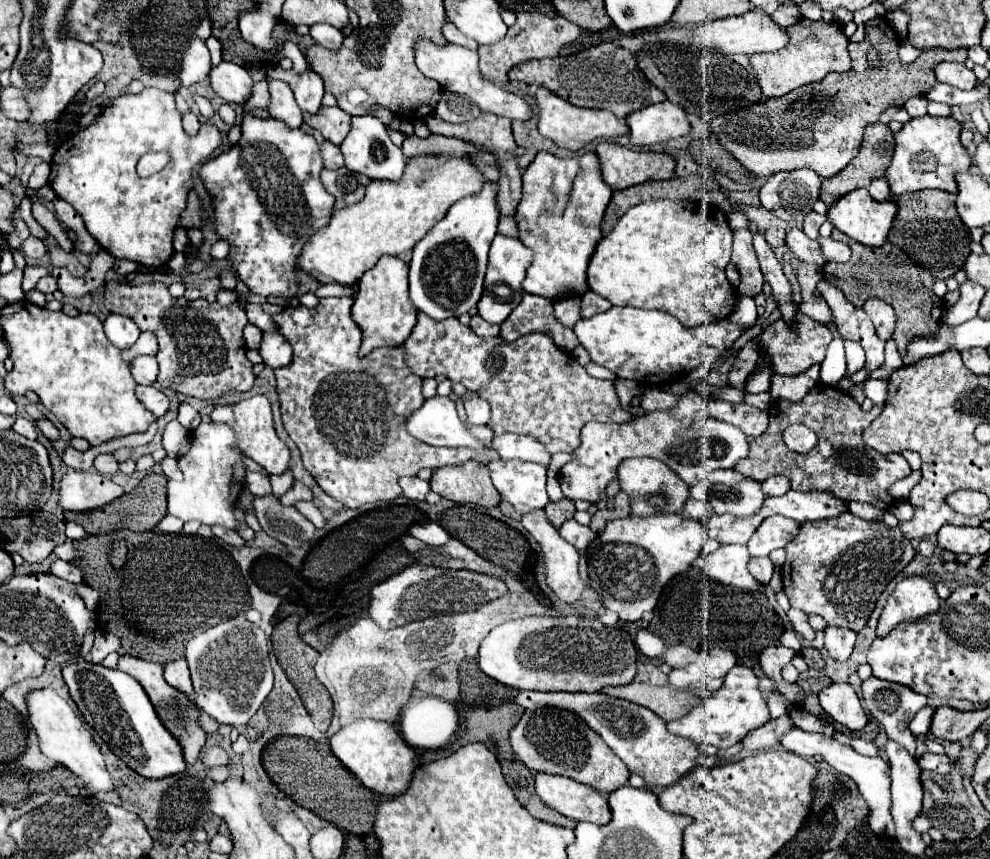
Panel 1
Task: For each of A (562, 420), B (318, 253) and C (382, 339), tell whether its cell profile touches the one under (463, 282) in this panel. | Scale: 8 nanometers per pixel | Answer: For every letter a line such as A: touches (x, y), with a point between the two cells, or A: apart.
A: touches (435, 319)
B: touches (446, 212)
C: touches (413, 303)

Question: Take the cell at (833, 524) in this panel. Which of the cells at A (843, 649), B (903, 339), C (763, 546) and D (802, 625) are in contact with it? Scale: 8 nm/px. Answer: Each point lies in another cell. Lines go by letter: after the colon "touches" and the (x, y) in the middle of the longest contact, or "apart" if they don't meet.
A: touches (842, 627)
B: apart
C: touches (794, 536)
D: touches (800, 609)

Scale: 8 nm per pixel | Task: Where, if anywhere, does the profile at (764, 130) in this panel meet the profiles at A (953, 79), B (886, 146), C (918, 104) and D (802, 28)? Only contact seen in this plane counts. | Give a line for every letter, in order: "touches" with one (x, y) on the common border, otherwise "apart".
A: touches (943, 61)
B: touches (856, 154)
C: touches (913, 97)
D: touches (809, 83)

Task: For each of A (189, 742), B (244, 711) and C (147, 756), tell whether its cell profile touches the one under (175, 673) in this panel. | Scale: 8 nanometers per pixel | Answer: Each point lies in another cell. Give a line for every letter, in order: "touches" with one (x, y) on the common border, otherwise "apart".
A: touches (174, 686)
B: touches (192, 687)
C: apart

